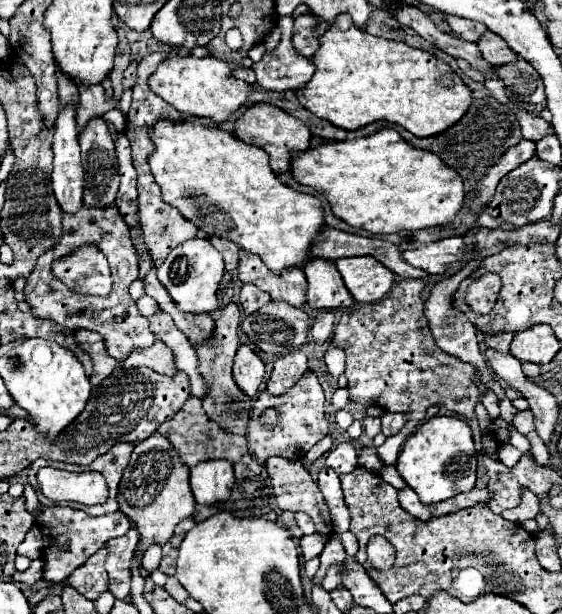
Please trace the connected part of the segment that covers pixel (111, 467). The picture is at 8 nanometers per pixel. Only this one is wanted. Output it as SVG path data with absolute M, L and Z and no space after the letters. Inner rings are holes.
M118 442L116 446L112 446L106 454L98 456L92 464L86 466L86 470L96 470L100 472L106 482L108 482L108 500L104 504L96 504L96 506L82 506L82 504L66 504L72 508L80 508L86 514L92 516L100 516L100 514L108 514L108 512L116 512L118 510L118 502L116 502L116 492L118 492L118 482L122 478L124 468L128 466L130 454L134 450L134 444L126 444L126 442Z

